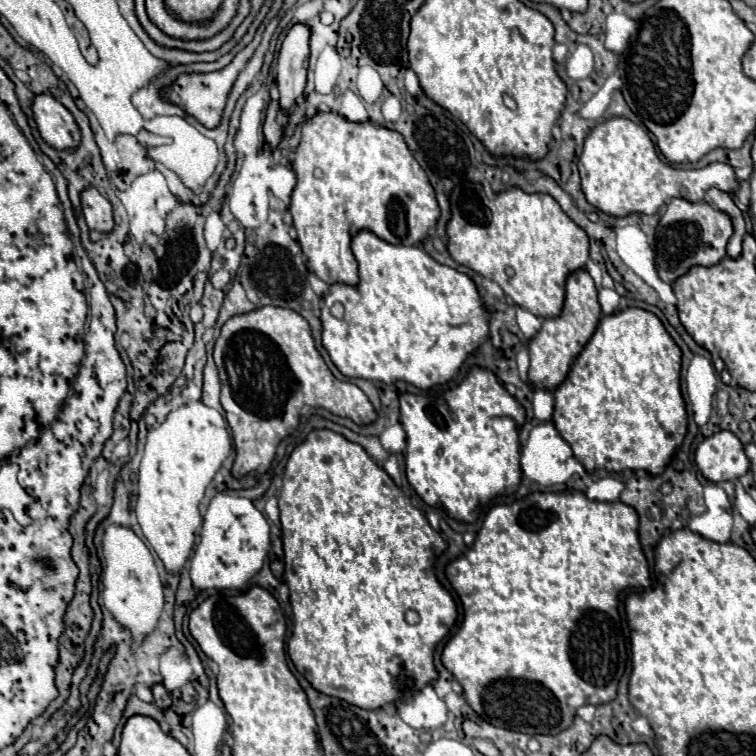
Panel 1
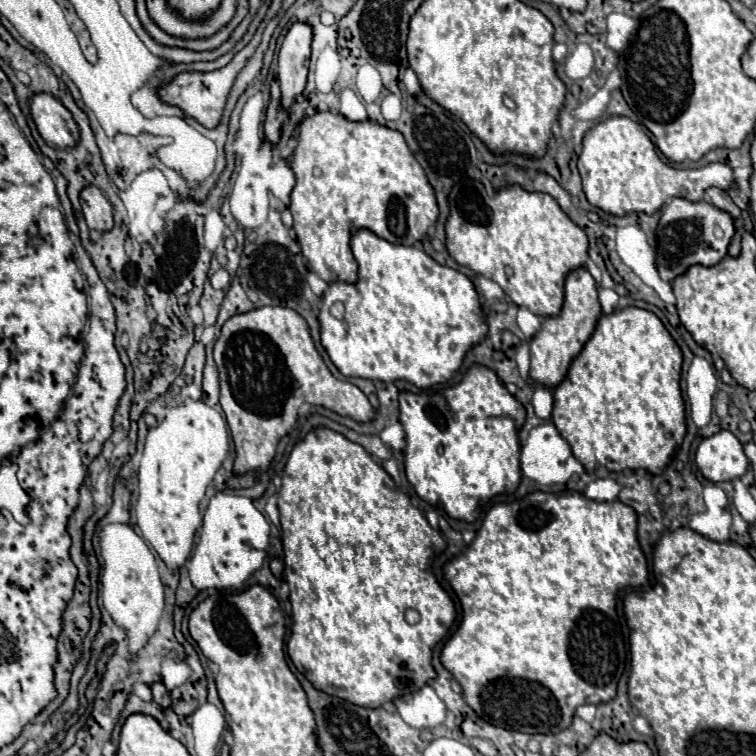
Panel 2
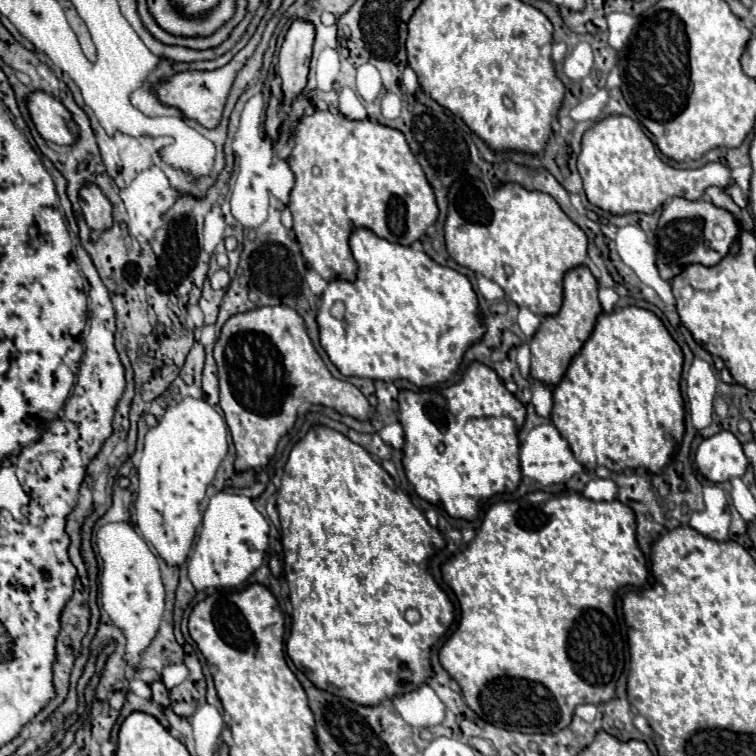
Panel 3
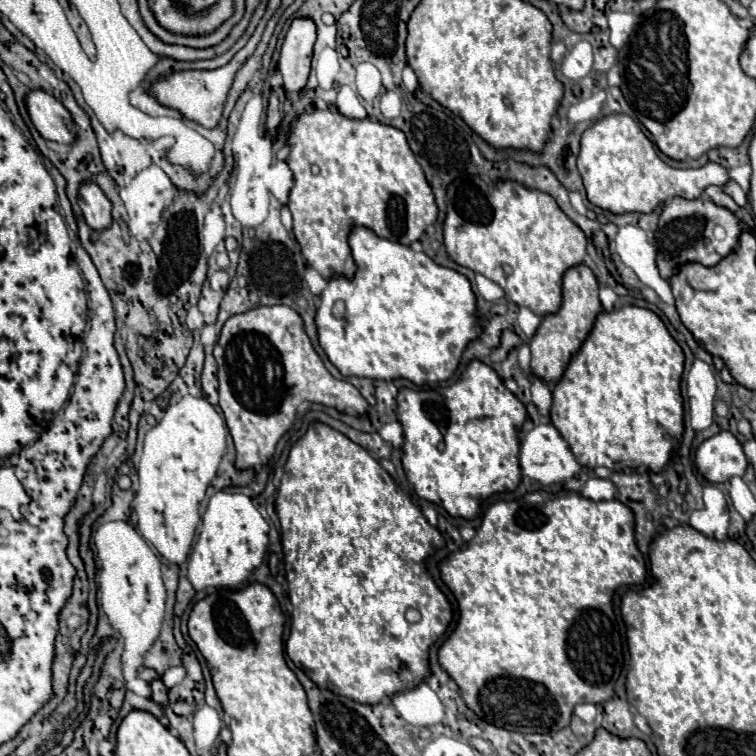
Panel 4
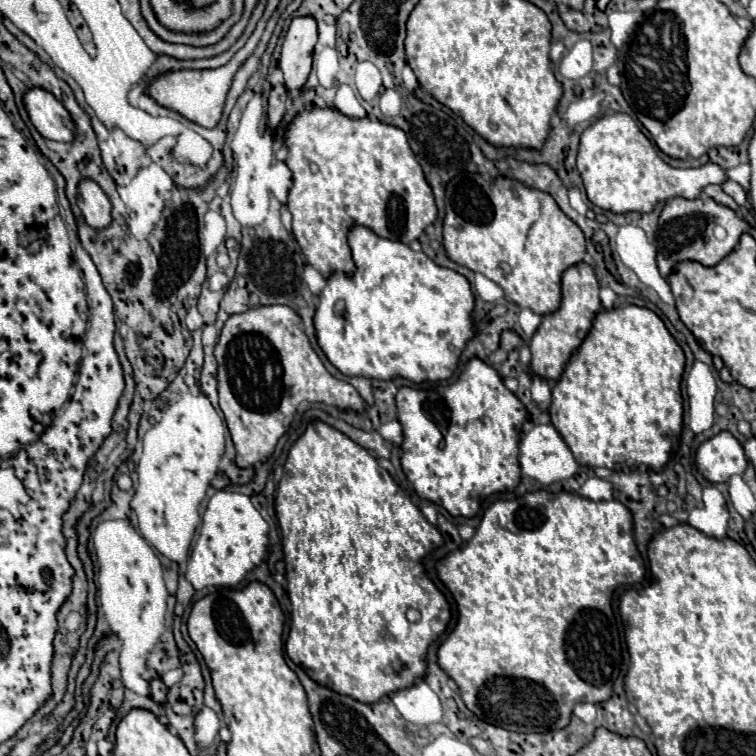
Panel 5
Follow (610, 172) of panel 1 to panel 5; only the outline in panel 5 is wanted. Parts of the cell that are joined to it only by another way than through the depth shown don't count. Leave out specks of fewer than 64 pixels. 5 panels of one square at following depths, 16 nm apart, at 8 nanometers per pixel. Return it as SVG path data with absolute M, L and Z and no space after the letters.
M622 112L606 114L582 132L578 152L578 172L584 180L588 200L614 214L626 212L652 212L658 202L674 196L698 198L710 184L724 184L728 180L726 170L714 162L706 162L700 168L672 168L656 152L656 146L644 136L640 126Z

